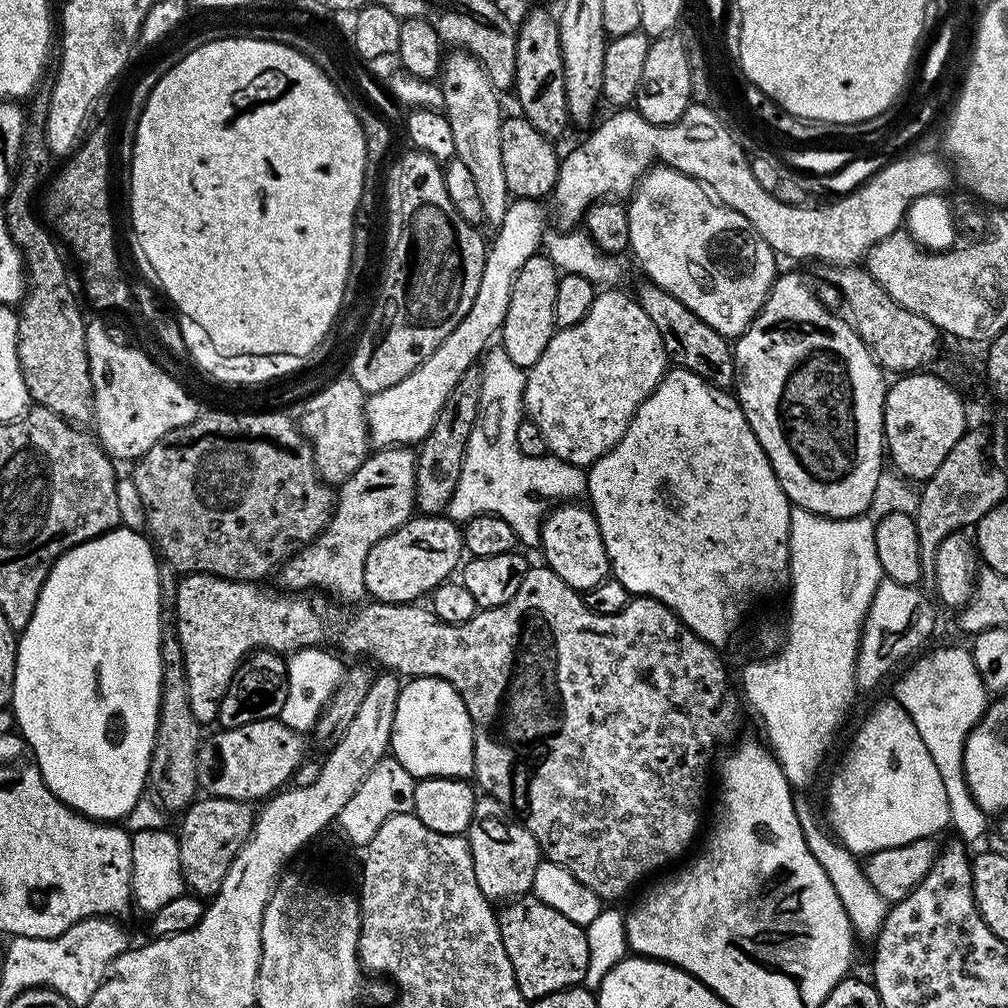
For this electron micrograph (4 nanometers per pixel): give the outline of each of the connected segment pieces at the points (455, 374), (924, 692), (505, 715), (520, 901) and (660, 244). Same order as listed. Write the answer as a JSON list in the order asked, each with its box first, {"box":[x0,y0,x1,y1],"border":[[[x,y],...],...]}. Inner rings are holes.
[{"box":[364,199,546,449],"border":[[[513,199],[506,210],[506,218],[495,229],[496,237],[491,237],[484,254],[484,265],[482,266],[482,282],[478,282],[478,294],[474,294],[474,302],[470,310],[466,310],[466,318],[454,326],[452,333],[402,382],[397,382],[395,386],[390,386],[390,390],[371,393],[365,399],[364,413],[368,423],[369,441],[377,449],[394,448],[397,446],[416,446],[421,440],[426,438],[430,426],[434,426],[434,418],[438,418],[438,410],[442,410],[442,402],[454,390],[458,383],[458,378],[466,374],[468,368],[473,367],[481,359],[482,353],[493,343],[494,337],[499,333],[500,327],[504,325],[506,310],[510,310],[510,290],[514,290],[514,278],[518,278],[518,270],[522,270],[526,258],[537,255],[541,251],[542,245],[546,240],[546,231],[544,232],[544,212],[540,209],[541,205],[535,200]]]},{"box":[894,647,990,845],"border":[[[967,647],[936,648],[925,656],[917,655],[912,665],[900,676],[894,699],[901,704],[914,722],[934,767],[942,777],[946,790],[946,806],[951,831],[956,831],[965,845],[983,841],[990,832],[990,816],[974,802],[964,773],[964,747],[970,730],[982,717],[986,707],[986,689],[974,666],[974,658]]]},{"box":[339,566,740,901],"border":[[[547,566],[529,567],[526,578],[522,578],[522,586],[518,586],[518,594],[514,594],[514,598],[510,598],[510,602],[506,602],[502,606],[494,606],[493,608],[481,608],[475,614],[474,618],[470,618],[461,624],[451,624],[450,622],[442,622],[434,615],[427,607],[419,608],[419,603],[413,602],[410,604],[381,604],[379,602],[364,602],[355,609],[356,616],[352,616],[340,628],[340,648],[339,651],[345,657],[356,656],[352,658],[364,658],[360,656],[368,655],[373,660],[373,665],[381,664],[381,669],[395,670],[401,677],[415,678],[418,676],[433,676],[439,680],[450,682],[454,686],[456,693],[462,698],[462,702],[466,706],[466,710],[470,714],[470,722],[472,723],[472,733],[474,734],[474,780],[484,787],[483,791],[487,795],[492,796],[496,800],[505,802],[512,800],[516,803],[515,811],[518,813],[519,819],[526,826],[526,830],[530,830],[530,834],[534,834],[534,838],[538,842],[543,859],[554,862],[558,866],[562,866],[566,870],[570,870],[570,874],[574,874],[574,878],[578,878],[578,882],[582,882],[582,886],[590,886],[590,890],[594,890],[594,894],[598,894],[601,901],[620,900],[639,880],[647,878],[651,872],[656,872],[659,868],[667,866],[671,860],[676,860],[688,847],[692,844],[692,839],[696,836],[696,831],[700,828],[700,815],[704,812],[704,795],[708,792],[708,771],[713,771],[714,760],[712,764],[712,755],[716,752],[716,747],[719,744],[724,744],[728,740],[728,735],[736,728],[736,723],[740,720],[740,708],[736,705],[736,696],[732,693],[732,688],[728,685],[728,672],[724,669],[724,660],[719,656],[721,654],[715,647],[702,640],[688,629],[674,613],[665,606],[662,602],[658,602],[649,596],[638,596],[629,599],[628,604],[622,610],[618,610],[618,614],[594,614],[594,610],[590,610],[584,604],[584,597],[577,589],[570,587],[566,582],[562,582],[562,578],[558,578],[558,574],[554,574],[554,570]]]},{"box":[498,894,590,1002],"border":[[[531,894],[505,903],[501,908],[504,909],[499,909],[498,919],[502,946],[506,946],[506,958],[510,958],[522,998],[535,1002],[546,998],[546,994],[584,984],[590,946],[581,925],[570,922],[570,918],[558,914],[558,910]]]},{"box":[626,166,778,338],"border":[[[653,166],[644,173],[644,177],[632,189],[626,209],[629,220],[628,248],[631,254],[633,252],[636,255],[636,260],[640,263],[641,270],[648,275],[645,277],[662,290],[674,294],[674,298],[678,298],[678,302],[682,302],[682,306],[690,306],[690,310],[694,310],[694,314],[698,314],[698,318],[702,318],[702,322],[706,322],[706,326],[718,330],[718,334],[729,338],[739,338],[750,326],[752,319],[760,313],[760,307],[766,302],[766,298],[772,289],[772,284],[776,281],[778,275],[778,267],[776,268],[778,257],[772,251],[772,247],[764,241],[762,234],[758,234],[758,230],[754,230],[754,226],[750,226],[748,219],[742,214],[738,214],[738,210],[728,208],[725,204],[720,203],[715,195],[700,181],[694,179],[693,176],[682,174],[677,168],[667,166]]]}]

